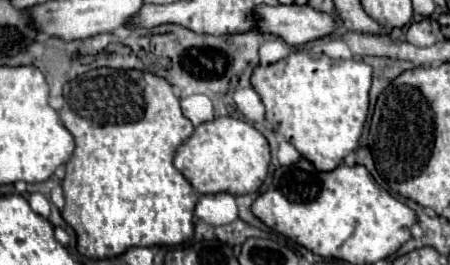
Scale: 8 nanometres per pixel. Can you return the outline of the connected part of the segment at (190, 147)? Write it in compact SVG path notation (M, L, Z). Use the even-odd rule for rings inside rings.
M217 117L195 127L193 135L177 149L173 165L199 193L255 193L267 177L271 155L267 139L247 121Z

